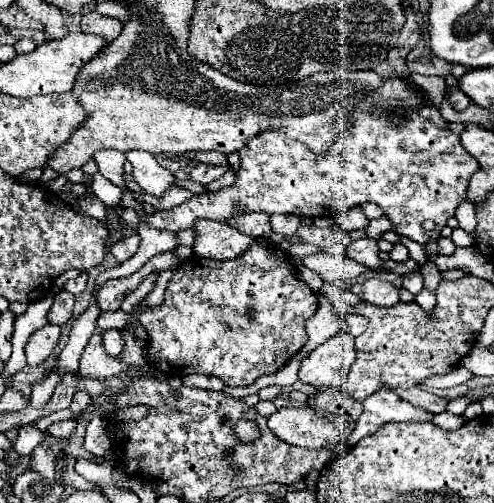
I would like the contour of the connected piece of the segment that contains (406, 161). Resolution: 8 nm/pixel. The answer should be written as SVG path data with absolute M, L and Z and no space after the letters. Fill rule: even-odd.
M386 79L384 85L374 91L366 101L354 109L354 125L334 139L326 153L316 155L304 143L288 139L280 131L266 131L256 135L240 153L240 171L232 187L216 193L194 195L182 205L170 211L156 211L154 215L142 213L142 221L156 229L182 231L194 227L196 219L226 221L240 213L292 213L298 217L336 217L350 207L358 207L366 201L376 203L384 209L384 215L394 223L398 235L410 237L412 241L426 245L430 239L440 239L440 231L446 221L454 217L456 207L466 201L466 187L472 173L478 171L478 161L462 147L460 137L448 129L448 121L442 119L434 105L422 105L420 91L402 79ZM424 221L432 221L434 229L424 229Z

